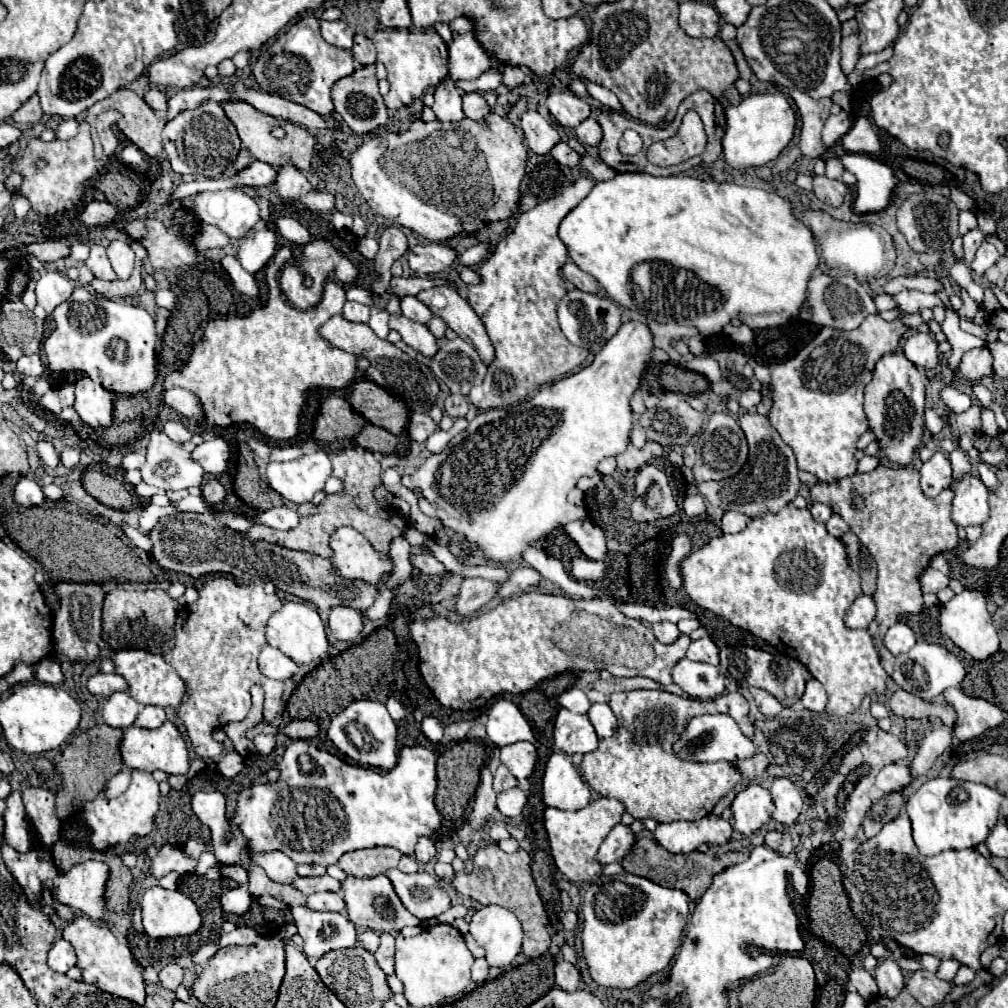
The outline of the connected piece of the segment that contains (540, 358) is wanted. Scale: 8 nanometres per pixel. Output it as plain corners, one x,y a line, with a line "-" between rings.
580,177
560,195
522,213
492,255
476,267
480,283
468,285
468,303
486,327
494,347
494,361
488,365
484,383
472,387
468,395
474,407
486,411
516,405
544,383
570,375
586,361
588,351
568,343
558,325
558,303
566,295
566,281
560,277
560,267
568,257
568,249
558,237
558,227
592,187
592,179

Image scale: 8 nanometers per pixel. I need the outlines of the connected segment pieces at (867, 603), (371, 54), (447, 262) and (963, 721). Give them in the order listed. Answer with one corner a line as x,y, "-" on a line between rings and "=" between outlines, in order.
860,595
852,607
846,611
846,617
844,617
844,623
850,627
850,629
866,629
872,619
876,617
876,605
872,601
872,597
868,595
=
356,35
354,37
354,47
352,47
352,55
360,65
372,65
376,63
376,47
374,43
364,37
364,35
=
428,243
428,245
416,245
406,251
406,261
410,269
424,277
424,275
434,275
444,271
446,267
452,265
456,259
456,251
442,243
=
960,687
944,691
944,699
952,703
958,713
954,737
958,737
960,741
980,737
986,729
994,729
1004,721
1004,711
998,705
970,697

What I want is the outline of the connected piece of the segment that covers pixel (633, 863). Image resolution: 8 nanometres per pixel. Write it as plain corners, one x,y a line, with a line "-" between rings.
638,839
632,847
632,851
624,857
622,867
628,873
646,877
662,887
672,887
672,889
680,889
684,891
694,903
700,901
702,893
712,885
712,879
716,873
724,871
726,867
730,867
737,863
747,860
749,855
742,852
727,852
721,855
713,855
712,853
700,853
700,851
692,851
688,855
674,855
670,851
664,851
664,847
660,847
656,843
656,839

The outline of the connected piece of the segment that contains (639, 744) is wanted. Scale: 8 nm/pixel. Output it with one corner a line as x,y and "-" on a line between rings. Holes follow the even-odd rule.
640,689
612,693
608,705
618,717
618,729
612,737
602,739
596,751
584,755
580,775
602,797
614,797
624,803
626,813
632,817
652,817
658,823
700,821
740,781
740,773
730,763
684,763
672,755
672,739
684,731
684,723
694,715
726,713
738,725
744,725
744,731
754,731
748,719
748,703
740,693
724,693
716,699
698,701
666,691
-
652,715
656,721
654,729
648,725

